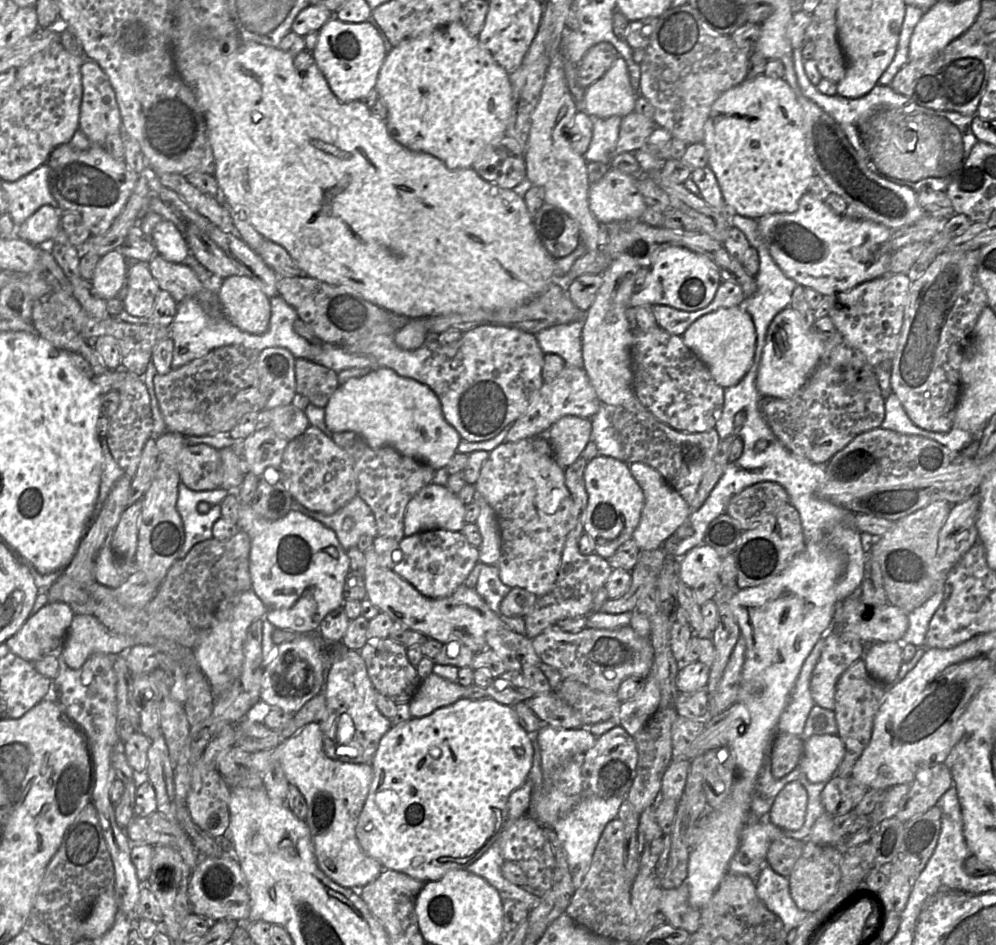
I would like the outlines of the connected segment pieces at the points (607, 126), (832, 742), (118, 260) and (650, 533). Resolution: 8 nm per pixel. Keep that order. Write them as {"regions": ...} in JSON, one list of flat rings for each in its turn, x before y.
{"regions":[[[611,116,606,119,589,117,592,122,592,138,583,157,587,163,601,162,609,166,609,154,619,137,621,117]],[[813,735,804,740,798,766,809,782,827,782,836,775,844,755,845,745,838,735]],[[120,249,102,256,96,266,91,283,95,293,104,300,117,297,126,284,128,261]],[[641,462,629,464,629,467,631,474,642,488,644,494,644,507,632,538,641,550,662,547,667,538,688,519,691,507,656,469]]]}

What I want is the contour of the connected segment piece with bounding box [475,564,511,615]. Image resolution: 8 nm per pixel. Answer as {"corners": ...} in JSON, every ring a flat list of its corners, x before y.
{"corners":[[482,564,475,590,489,608,500,615,501,602,508,595,511,588,501,582,499,569,496,565]]}

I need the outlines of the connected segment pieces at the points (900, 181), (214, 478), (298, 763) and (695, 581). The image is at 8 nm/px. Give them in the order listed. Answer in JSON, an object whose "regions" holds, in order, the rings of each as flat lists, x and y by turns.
{"regions":[[[805,61,804,69,806,74,797,75,802,94,839,124,872,171,895,184,909,187,915,192,945,191,961,172,971,150,978,143,971,125,974,116,920,107,911,99,896,93,890,85,877,84,868,94,857,99,838,94,828,96,816,87,823,77,815,61]],[[186,444,179,454,179,476,193,491,215,490,221,487,223,468,220,452,206,444]],[[320,722,305,725,297,734,289,737,274,748,248,752,244,768,234,777,223,777,232,788,253,773,264,773,271,763,279,763,289,784,296,786,307,804,306,823,308,825,314,854,319,868,338,885,359,891,372,882,383,870,378,860,368,855,357,837,357,822,372,780,371,763,344,762,327,757,323,751,323,738]],[[702,543,690,549,679,561,680,579,693,590,717,581,722,586,736,584,733,553,721,558,713,547]]]}

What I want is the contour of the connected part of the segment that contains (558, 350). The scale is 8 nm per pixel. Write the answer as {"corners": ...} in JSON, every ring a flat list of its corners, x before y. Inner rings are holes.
{"corners":[[583,319,552,326,535,334,538,345,544,354,559,355,567,365,583,368,582,330]]}

